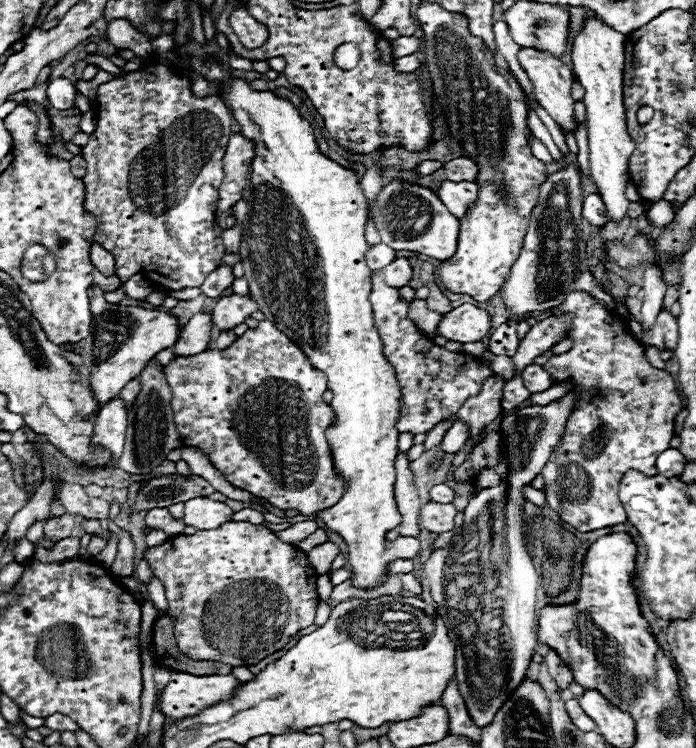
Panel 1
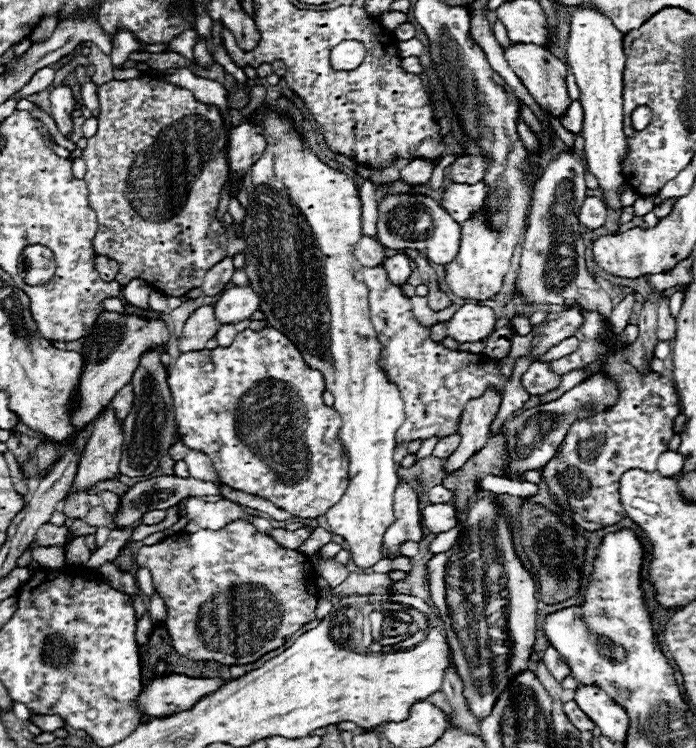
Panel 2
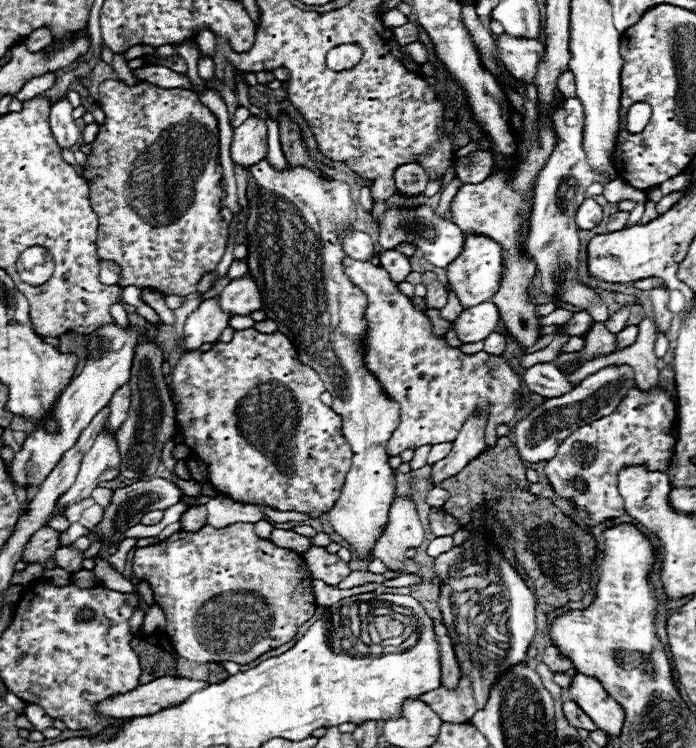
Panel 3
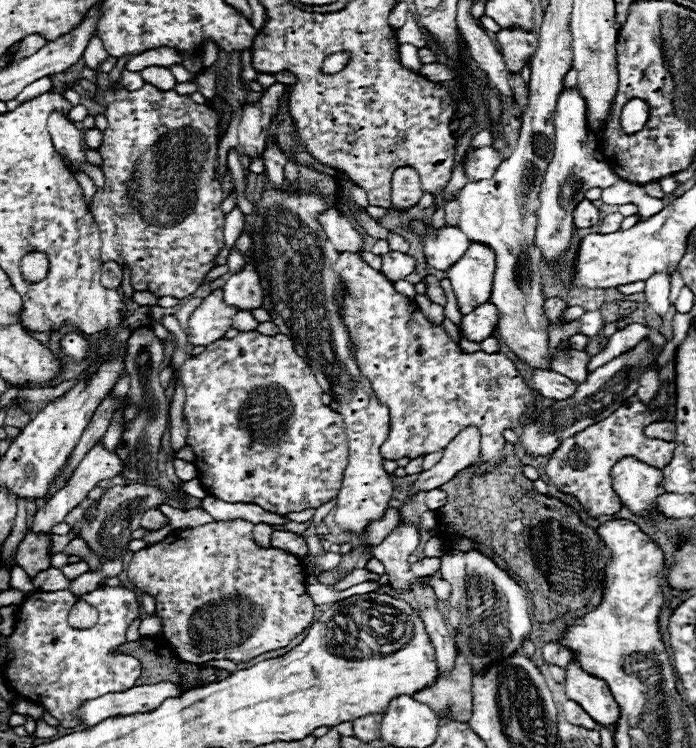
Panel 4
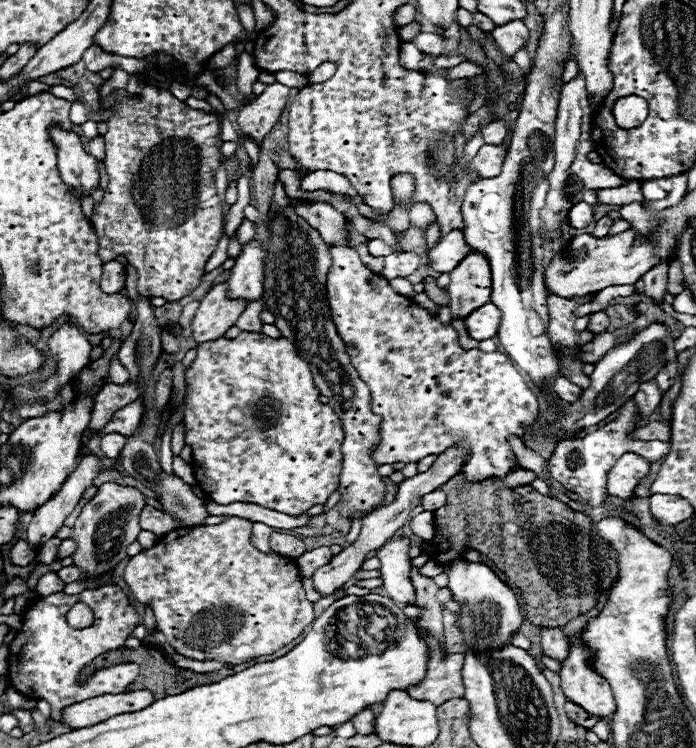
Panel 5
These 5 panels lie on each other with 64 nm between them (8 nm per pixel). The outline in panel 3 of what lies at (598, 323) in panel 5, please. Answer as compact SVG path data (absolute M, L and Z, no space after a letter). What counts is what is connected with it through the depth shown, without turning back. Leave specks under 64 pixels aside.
M576 312L572 316L572 320L568 324L564 324L568 328L568 334L570 336L582 336L586 332L590 332L590 328L594 326L594 320L588 312Z

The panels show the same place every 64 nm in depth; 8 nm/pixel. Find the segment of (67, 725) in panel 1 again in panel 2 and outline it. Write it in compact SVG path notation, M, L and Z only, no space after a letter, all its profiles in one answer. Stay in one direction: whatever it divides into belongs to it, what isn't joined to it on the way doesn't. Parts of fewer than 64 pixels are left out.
M30 714L32 724L36 724L42 732L52 732L56 728L64 726L64 720L60 716L42 716L42 714Z

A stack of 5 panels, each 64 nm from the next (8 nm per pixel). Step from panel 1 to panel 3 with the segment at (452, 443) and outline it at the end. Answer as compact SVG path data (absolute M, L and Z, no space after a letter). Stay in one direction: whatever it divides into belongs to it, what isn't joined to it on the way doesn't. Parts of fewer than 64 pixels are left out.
M448 442L448 444L436 444L436 446L432 446L432 450L430 450L428 458L426 458L426 464L436 464L436 462L438 462L438 460L442 460L444 456L448 456L450 448L452 448L452 442Z

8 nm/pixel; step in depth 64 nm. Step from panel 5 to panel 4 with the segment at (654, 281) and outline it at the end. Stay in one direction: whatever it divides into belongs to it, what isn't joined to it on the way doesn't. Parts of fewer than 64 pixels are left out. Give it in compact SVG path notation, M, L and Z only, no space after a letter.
M652 274L644 282L646 282L644 294L646 294L646 300L650 302L650 306L662 316L668 314L668 310L670 310L670 300L668 300L670 280L668 280L668 274Z

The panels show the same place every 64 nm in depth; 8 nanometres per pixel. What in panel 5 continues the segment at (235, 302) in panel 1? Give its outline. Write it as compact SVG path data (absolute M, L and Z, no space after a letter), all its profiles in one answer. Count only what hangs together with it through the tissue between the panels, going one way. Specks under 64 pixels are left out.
M258 240L242 246L234 268L230 270L230 296L244 300L258 300L264 292L264 258L266 250Z

